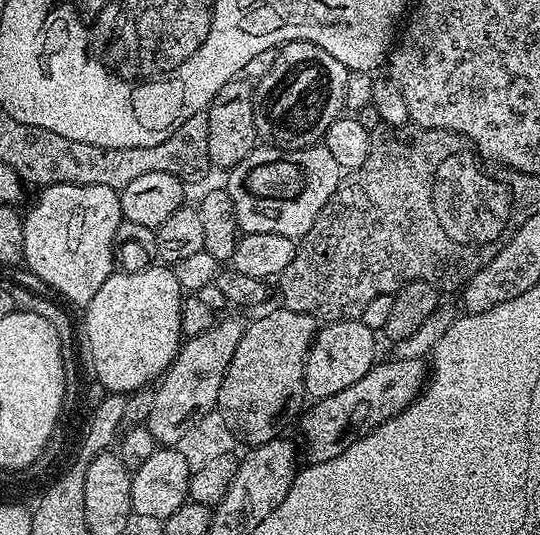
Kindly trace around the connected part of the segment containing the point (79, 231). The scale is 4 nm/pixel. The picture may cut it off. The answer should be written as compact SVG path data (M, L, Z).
M58 183L52 187L42 188L38 192L35 204L23 215L25 229L25 253L23 263L47 287L52 287L59 295L64 295L71 303L76 303L79 309L86 308L89 301L105 285L105 281L116 270L115 247L117 229L125 221L119 192L109 185L73 185Z

